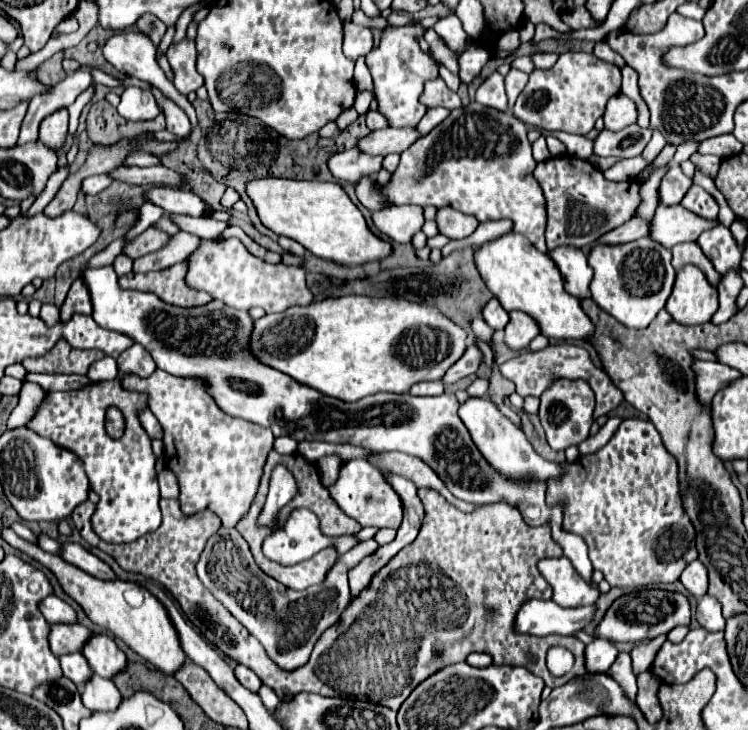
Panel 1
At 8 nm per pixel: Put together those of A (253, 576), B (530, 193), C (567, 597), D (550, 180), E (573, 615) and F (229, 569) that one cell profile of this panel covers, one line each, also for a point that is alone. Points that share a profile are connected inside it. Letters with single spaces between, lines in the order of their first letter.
A F
B
C
D
E

